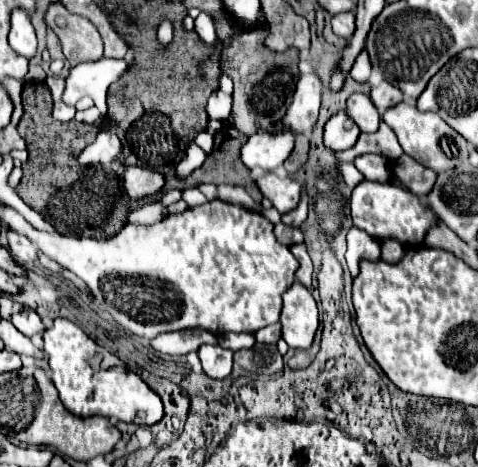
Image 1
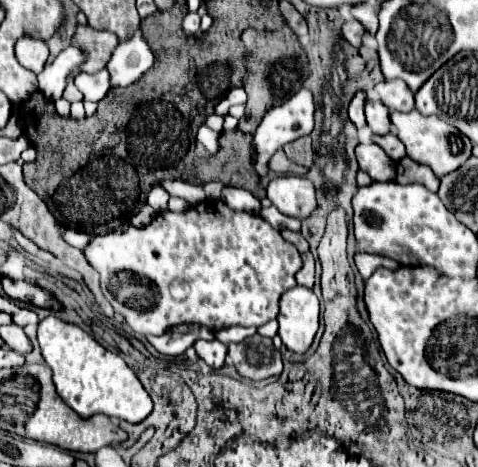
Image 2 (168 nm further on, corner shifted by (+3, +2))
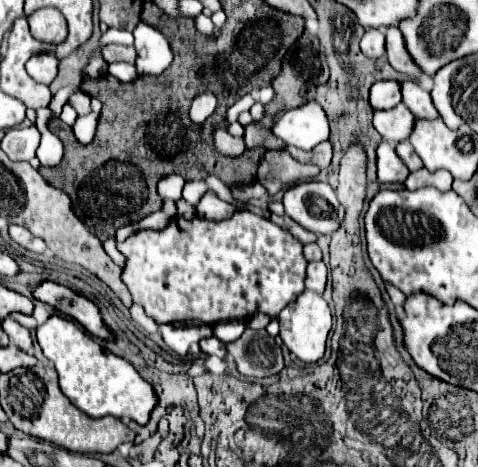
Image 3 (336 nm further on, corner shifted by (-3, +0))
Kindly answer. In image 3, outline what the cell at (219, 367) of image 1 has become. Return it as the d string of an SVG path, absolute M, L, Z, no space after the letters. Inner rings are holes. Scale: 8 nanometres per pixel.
M216 335L202 339L202 341L200 341L200 347L202 347L202 351L204 351L206 355L216 355L216 357L222 357L222 359L226 357L226 345L224 345Z

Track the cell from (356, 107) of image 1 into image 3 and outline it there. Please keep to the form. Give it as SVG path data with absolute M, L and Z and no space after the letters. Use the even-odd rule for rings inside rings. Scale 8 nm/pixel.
M400 103L394 109L378 109L374 111L374 129L392 145L402 143L410 137L414 129L416 117L410 113L410 109Z

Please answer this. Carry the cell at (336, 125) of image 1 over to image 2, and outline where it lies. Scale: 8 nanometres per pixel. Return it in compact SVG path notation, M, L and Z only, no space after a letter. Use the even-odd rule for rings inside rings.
M356 93L348 105L348 119L354 123L356 129L366 125L366 121L364 121L364 99L366 99L364 93Z

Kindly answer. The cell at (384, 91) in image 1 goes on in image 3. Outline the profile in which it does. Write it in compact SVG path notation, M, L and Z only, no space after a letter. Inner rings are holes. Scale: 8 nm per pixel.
M404 81L402 83L402 95L404 105L418 117L418 119L438 119L440 113L436 111L430 91L422 89L416 81Z

